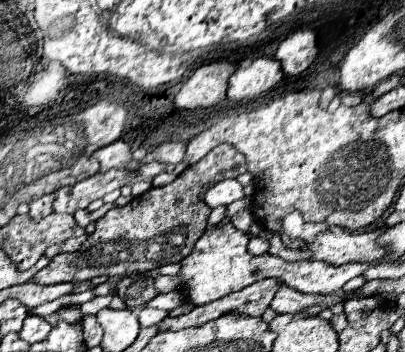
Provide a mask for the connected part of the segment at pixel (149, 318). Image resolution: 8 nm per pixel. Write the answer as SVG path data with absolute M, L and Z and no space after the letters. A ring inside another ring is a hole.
M144 307L140 312L139 323L142 328L147 328L159 324L167 316L168 312L164 310Z

